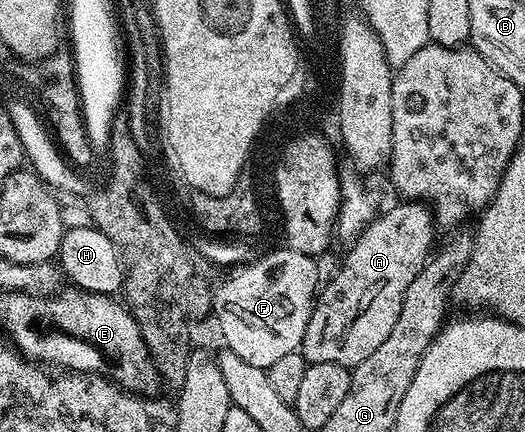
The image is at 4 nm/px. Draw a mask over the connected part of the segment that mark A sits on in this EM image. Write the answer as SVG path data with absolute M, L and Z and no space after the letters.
M399 200L396 203L396 206L389 207L387 211L384 209L372 218L358 238L350 243L351 251L344 256L343 267L328 282L326 279L325 285L318 291L315 307L309 316L309 328L305 328L301 347L302 356L308 364L357 367L361 360L369 360L369 356L373 356L373 352L377 352L379 345L388 338L389 332L393 332L393 324L397 324L397 316L401 316L405 292L409 292L413 276L421 272L432 253L431 240L437 233L433 225L433 215L422 201Z

